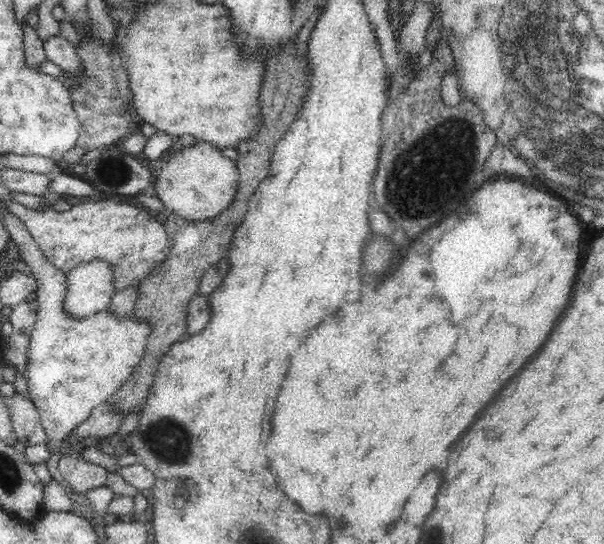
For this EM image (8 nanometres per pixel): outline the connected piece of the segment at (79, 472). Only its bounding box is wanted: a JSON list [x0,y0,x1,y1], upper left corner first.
[57,454,110,494]

